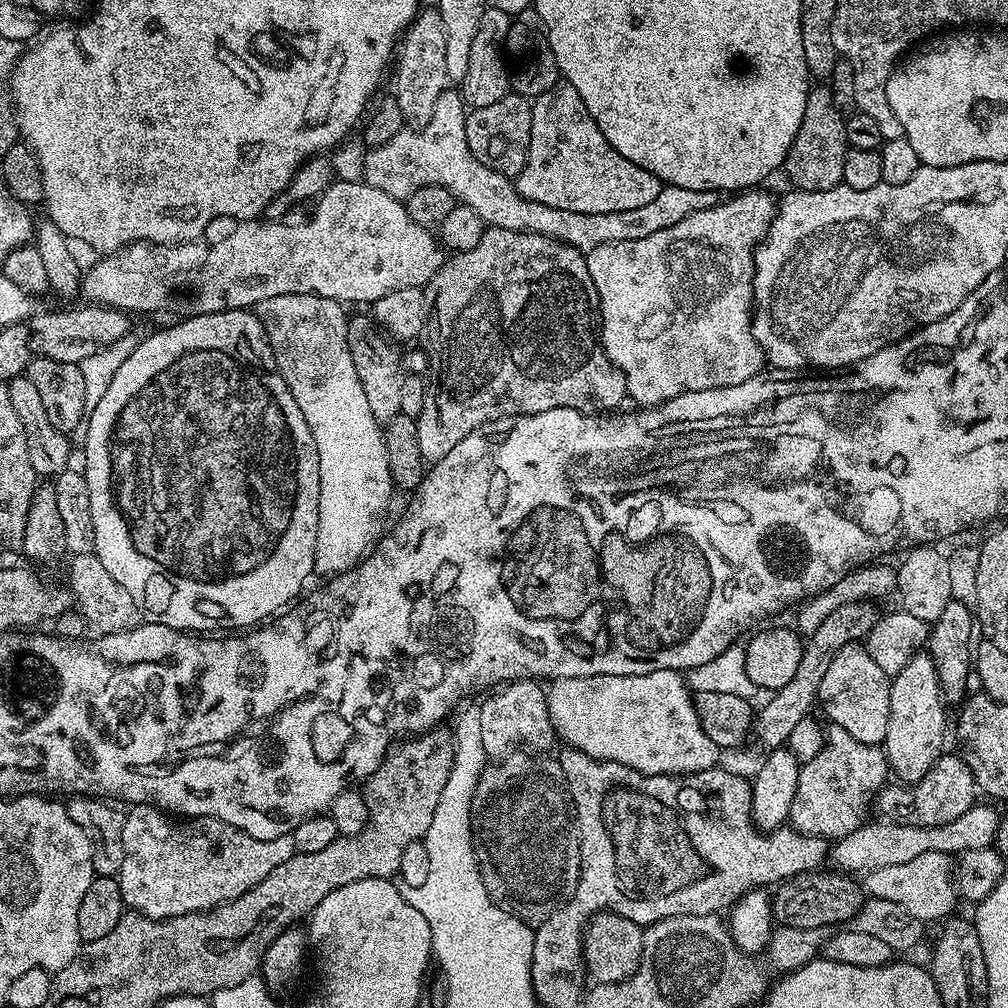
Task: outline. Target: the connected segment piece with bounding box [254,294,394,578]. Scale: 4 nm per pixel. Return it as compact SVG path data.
M278 294L278 298L266 298L255 305L256 316L268 335L268 345L276 359L278 370L314 434L314 446L318 450L318 534L314 554L314 572L320 578L331 578L342 572L353 571L360 561L372 551L385 531L384 519L388 516L388 499L394 493L390 478L390 466L386 466L386 446L381 421L370 414L370 405L358 382L358 370L350 358L348 345L348 320L344 316L345 305L338 300L322 298L314 294Z

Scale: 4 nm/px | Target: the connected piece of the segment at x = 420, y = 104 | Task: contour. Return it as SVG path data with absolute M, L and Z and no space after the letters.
M425 7L407 29L400 46L396 63L394 99L398 102L405 123L412 128L429 124L437 106L437 100L449 85L446 74L446 32L439 7Z

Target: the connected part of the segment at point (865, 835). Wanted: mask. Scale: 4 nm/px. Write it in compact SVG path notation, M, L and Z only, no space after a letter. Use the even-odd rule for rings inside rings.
M978 802L970 810L943 826L918 827L896 821L880 820L878 824L865 822L861 828L850 834L839 837L831 845L830 860L837 864L844 874L867 874L876 868L896 866L899 863L910 862L924 853L946 853L948 855L963 854L970 850L991 847L1000 831L1000 812Z

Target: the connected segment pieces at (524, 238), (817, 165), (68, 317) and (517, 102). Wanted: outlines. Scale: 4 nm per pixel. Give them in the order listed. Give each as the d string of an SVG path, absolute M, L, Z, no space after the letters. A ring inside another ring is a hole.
M488 226L485 227L482 238L478 246L474 246L474 250L458 252L445 259L444 265L437 270L436 277L432 279L430 291L432 291L432 296L430 292L430 311L426 321L428 364L440 375L440 392L428 391L422 410L415 416L418 426L418 450L422 450L422 458L426 462L446 458L446 454L450 454L450 450L454 450L454 446L458 446L458 442L466 438L466 434L502 416L529 416L538 414L542 410L555 408L573 408L579 412L600 414L605 410L616 410L616 407L626 400L628 387L624 381L624 375L609 362L604 346L600 343L598 327L600 299L594 290L594 282L590 278L585 253L580 249L572 248L569 244L563 244L561 240L555 240L537 232L519 232Z
M820 82L809 87L806 98L806 110L802 114L802 126L798 126L798 134L784 159L782 168L792 179L791 187L802 192L821 192L837 188L844 179L846 154L848 145L845 113L834 107L831 87Z
M86 304L83 307L37 313L28 324L33 353L56 362L80 364L97 349L129 335L131 317L127 313L107 306Z
M509 94L498 98L490 106L473 108L465 115L466 142L470 146L470 154L478 158L490 170L509 178L519 176L526 166L528 147L530 146L530 122L532 106L529 97Z

